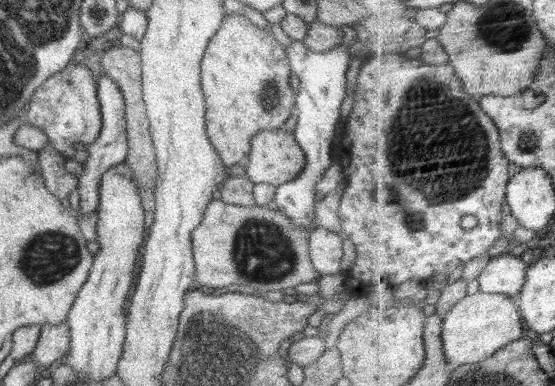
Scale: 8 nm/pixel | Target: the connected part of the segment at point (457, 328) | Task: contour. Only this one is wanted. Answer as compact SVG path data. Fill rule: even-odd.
M478 292L457 303L444 318L444 350L450 368L484 362L501 348L523 339L523 312L517 298L503 293Z

